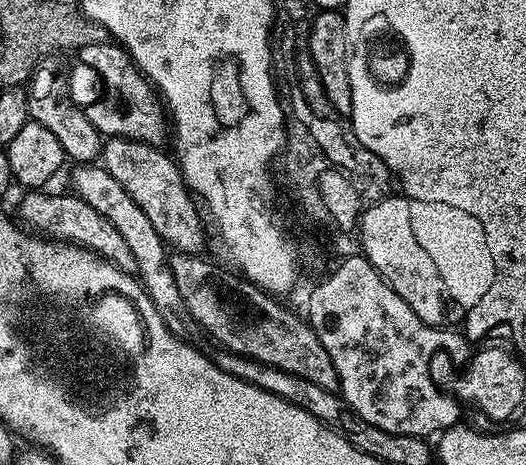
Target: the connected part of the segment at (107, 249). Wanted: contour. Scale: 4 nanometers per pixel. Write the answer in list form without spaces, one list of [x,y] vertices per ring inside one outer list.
[[[46,192],[23,193],[26,195],[23,196],[22,203],[18,206],[19,215],[17,214],[17,217],[31,231],[41,232],[55,240],[65,240],[71,244],[85,246],[86,249],[94,251],[100,257],[107,258],[121,270],[134,270],[134,257],[132,251],[128,249],[128,244],[124,244],[124,236],[120,236],[120,232],[116,232],[114,225],[104,216],[100,216],[100,212],[92,208],[92,204],[88,204],[73,192],[67,192],[67,194],[42,193]]]

